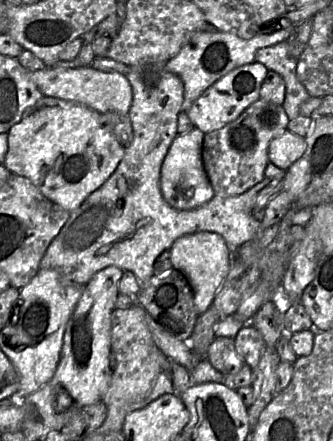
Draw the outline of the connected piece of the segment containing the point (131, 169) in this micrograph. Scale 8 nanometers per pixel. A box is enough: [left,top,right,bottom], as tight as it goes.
[40,61,272,285]

